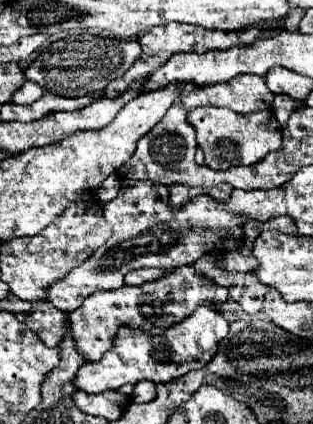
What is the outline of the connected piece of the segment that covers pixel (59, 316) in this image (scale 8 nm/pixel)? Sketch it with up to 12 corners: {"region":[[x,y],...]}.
{"region":[[32,303],[26,325],[48,347],[64,336],[64,312]]}

